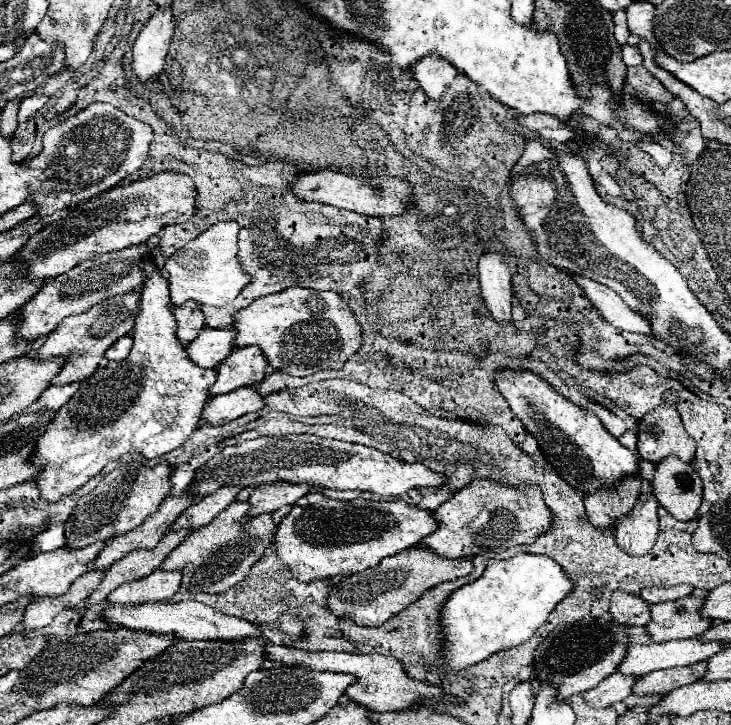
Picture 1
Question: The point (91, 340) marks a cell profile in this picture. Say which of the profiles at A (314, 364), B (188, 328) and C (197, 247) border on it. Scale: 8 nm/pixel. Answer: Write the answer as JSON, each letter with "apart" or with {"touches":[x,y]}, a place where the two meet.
{"A":"apart","B":"apart","C":"apart"}

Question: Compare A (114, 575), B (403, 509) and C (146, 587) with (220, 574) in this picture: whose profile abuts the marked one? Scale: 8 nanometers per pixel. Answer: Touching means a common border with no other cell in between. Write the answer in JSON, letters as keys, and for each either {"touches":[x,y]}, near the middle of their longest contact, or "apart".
{"A":{"touches":[174,548]},"B":{"touches":[273,536]},"C":{"touches":[173,569]}}

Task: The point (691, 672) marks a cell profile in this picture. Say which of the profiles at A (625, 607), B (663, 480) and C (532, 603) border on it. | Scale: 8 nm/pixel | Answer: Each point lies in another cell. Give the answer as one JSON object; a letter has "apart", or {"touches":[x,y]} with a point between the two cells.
{"A":"apart","B":"apart","C":"apart"}

